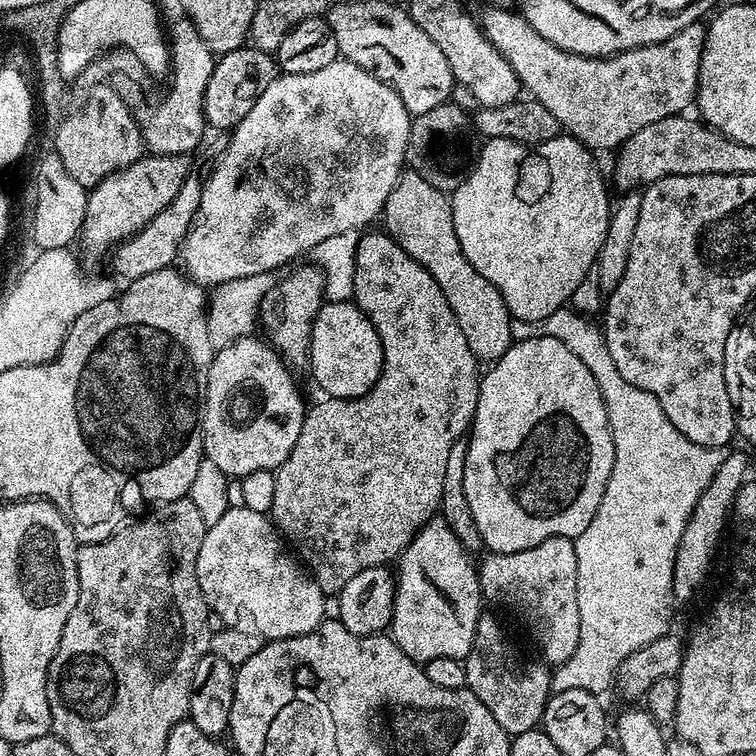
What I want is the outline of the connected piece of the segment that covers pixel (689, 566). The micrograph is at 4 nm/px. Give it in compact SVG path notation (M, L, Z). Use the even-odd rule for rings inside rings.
M728 452L718 472L711 480L710 486L703 492L695 508L691 520L683 531L682 540L679 543L678 554L675 556L674 582L672 583L673 597L677 600L688 599L703 582L710 562L714 556L720 536L726 530L730 511L736 494L745 483L748 468L748 458L742 452Z

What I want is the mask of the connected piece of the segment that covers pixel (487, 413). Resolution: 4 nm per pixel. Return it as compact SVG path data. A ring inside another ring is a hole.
M535 336L529 340L516 340L506 350L506 354L502 354L491 365L489 372L485 371L480 378L480 393L478 394L478 406L476 413L472 419L470 435L467 437L468 449L466 450L466 474L464 475L464 489L466 490L466 502L470 502L470 510L474 514L474 522L478 525L478 534L482 534L482 542L484 548L489 553L495 554L514 554L518 550L526 550L530 546L538 546L538 542L546 542L546 538L554 538L555 536L566 536L575 538L582 534L582 530L586 530L586 526L590 526L590 518L594 518L594 514L598 510L598 502L602 502L602 494L606 494L606 482L610 482L610 470L614 470L614 438L610 430L610 422L606 414L606 402L602 402L602 390L598 390L598 382L594 378L594 374L590 374L590 370L586 370L585 364L574 355L574 350L566 350L566 346L562 346L562 342L556 336Z

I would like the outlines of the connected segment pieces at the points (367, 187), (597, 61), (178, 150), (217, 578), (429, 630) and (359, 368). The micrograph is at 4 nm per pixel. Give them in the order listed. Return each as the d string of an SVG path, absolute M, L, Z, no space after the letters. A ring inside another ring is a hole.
M337 58L334 62L330 62L330 66L322 66L322 70L314 70L310 74L290 74L289 72L277 74L274 82L270 82L270 86L262 90L254 106L250 106L247 114L231 129L232 137L230 135L227 137L224 151L219 153L217 160L220 161L217 162L216 169L210 174L207 173L200 208L196 211L194 222L182 245L183 271L201 286L225 284L234 278L269 273L272 270L270 268L276 268L284 263L287 265L290 262L287 260L292 259L299 252L307 253L315 248L318 242L326 238L334 238L334 234L356 232L368 226L363 224L370 223L375 216L377 219L383 213L386 198L405 167L404 151L410 142L412 120L412 113L406 110L402 98L389 84L382 82L377 76L362 70L362 66L349 60Z
M487 6L481 7L481 12L478 12L478 23L480 29L484 31L484 37L489 40L494 46L494 50L498 50L498 54L502 54L502 58L506 58L506 62L510 62L510 66L514 70L514 74L518 74L518 78L520 79L521 89L531 99L537 100L538 102L542 102L542 106L546 106L546 110L550 110L550 114L554 114L554 118L558 118L558 122L560 123L561 129L567 135L573 136L575 140L579 140L580 143L587 146L590 150L597 150L596 148L613 148L613 150L619 149L621 145L623 145L625 140L629 140L635 132L638 130L642 130L642 126L650 126L650 122L658 122L662 118L666 118L667 116L679 116L681 114L687 113L689 111L688 107L691 109L693 107L695 98L696 98L696 88L700 84L700 59L702 58L702 54L704 53L704 38L706 35L705 29L701 27L699 23L691 24L690 26L686 26L682 30L678 30L678 34L674 34L670 38L666 38L662 42L658 42L657 44L650 44L647 48L631 48L630 50L626 50L625 52L620 52L616 56L579 56L578 54L574 54L573 52L567 52L566 50L562 50L558 46L554 46L554 42L546 42L546 38L542 38L542 34L538 34L538 30L534 30L534 26L530 26L530 22L526 22L526 18L520 15L519 11L513 10L512 8L490 8Z
M195 27L180 28L176 32L176 44L180 48L171 49L170 79L172 89L164 96L164 101L152 112L152 117L142 128L144 143L153 153L161 156L182 156L192 154L204 136L204 95L210 82L214 63L214 53L207 41L201 38Z
M231 505L226 508L226 512L212 525L205 529L205 534L202 540L202 547L198 552L198 562L195 563L195 568L198 570L199 588L202 590L203 598L207 602L209 609L221 619L220 622L227 627L243 627L250 625L253 631L256 631L266 640L285 640L287 637L301 636L304 633L310 633L322 624L326 618L324 613L324 600L326 594L318 586L316 579L305 565L289 550L285 541L277 532L274 523L263 512L250 510L244 505Z
M433 518L416 531L416 536L405 546L398 557L400 572L395 573L396 597L394 614L390 625L390 635L412 660L423 666L430 658L454 658L463 661L472 652L474 634L478 630L478 618L482 615L482 593L480 591L480 574L477 565L472 564L473 557L464 549L462 542L450 530L442 518Z
M351 299L328 300L312 319L312 341L308 347L312 376L325 397L353 400L375 386L384 365L380 335L363 310Z

